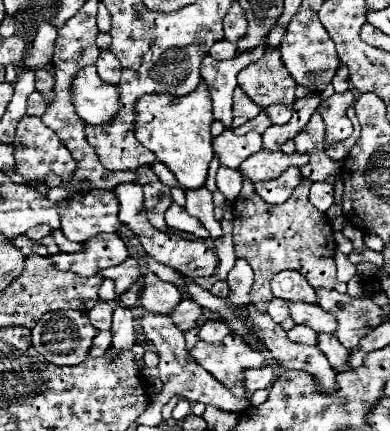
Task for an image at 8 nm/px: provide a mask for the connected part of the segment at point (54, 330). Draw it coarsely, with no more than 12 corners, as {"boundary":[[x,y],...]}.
{"boundary":[[81,311],[45,313],[31,331],[53,365],[89,357],[97,329]]}

